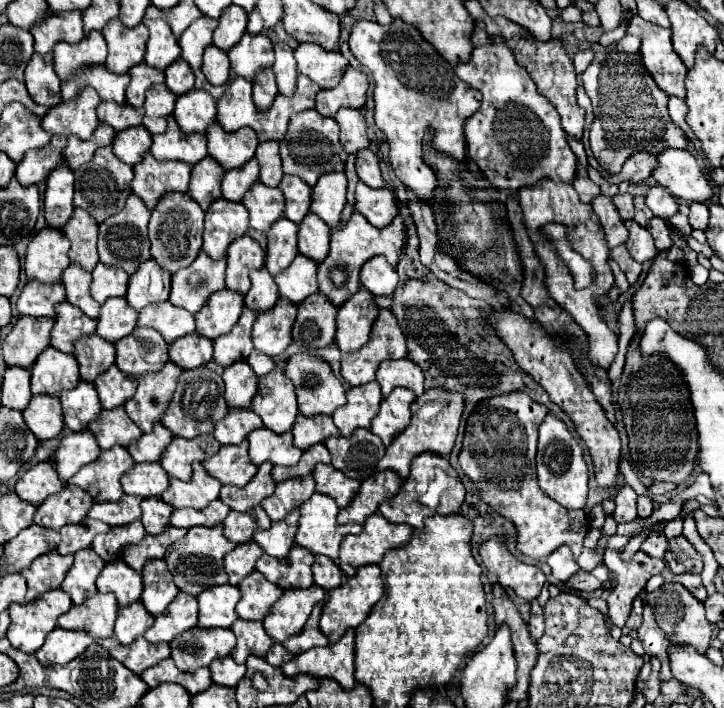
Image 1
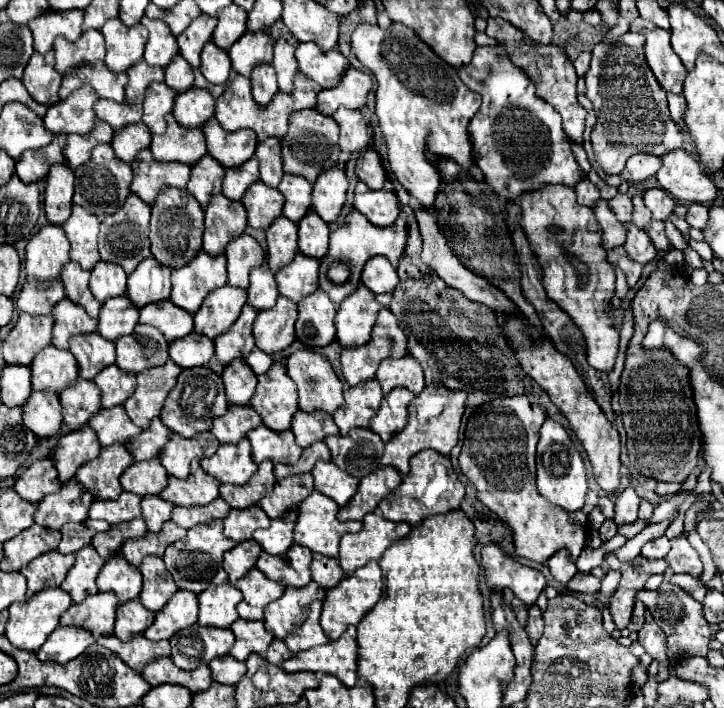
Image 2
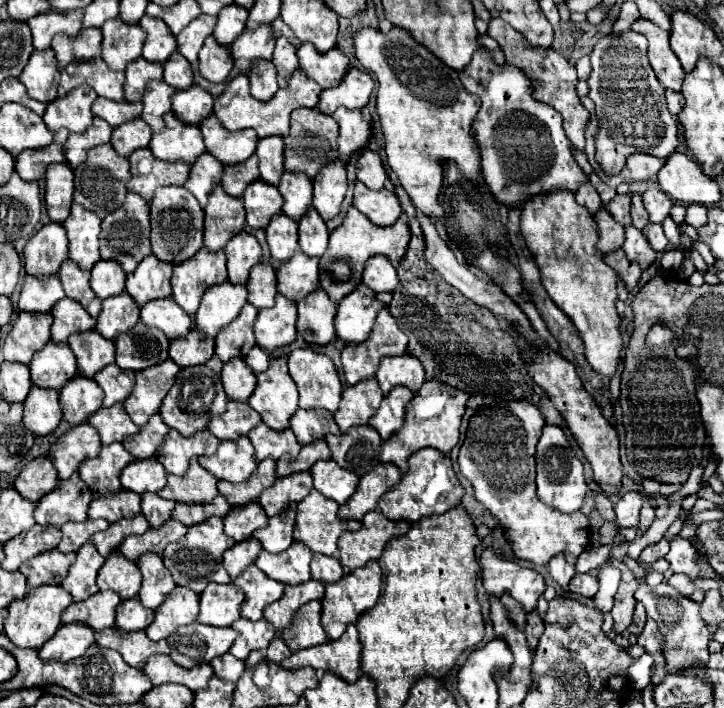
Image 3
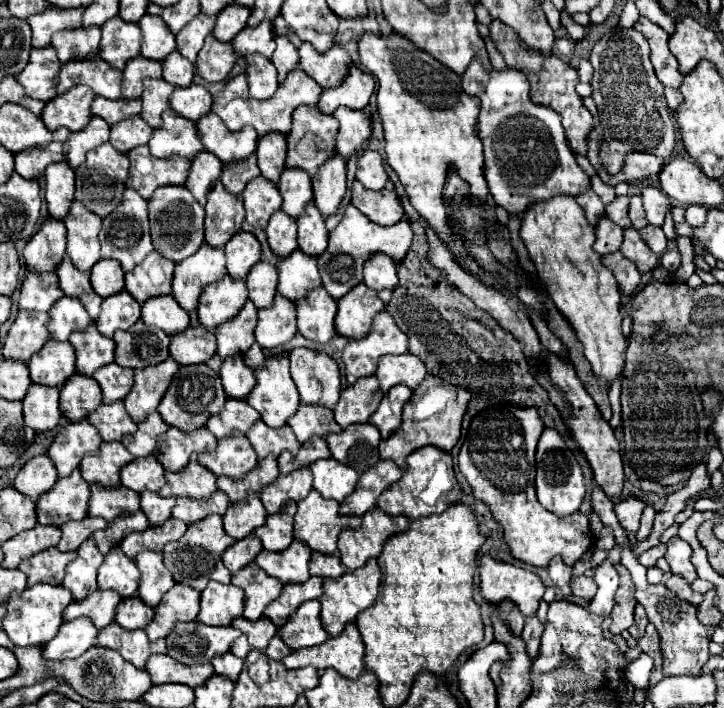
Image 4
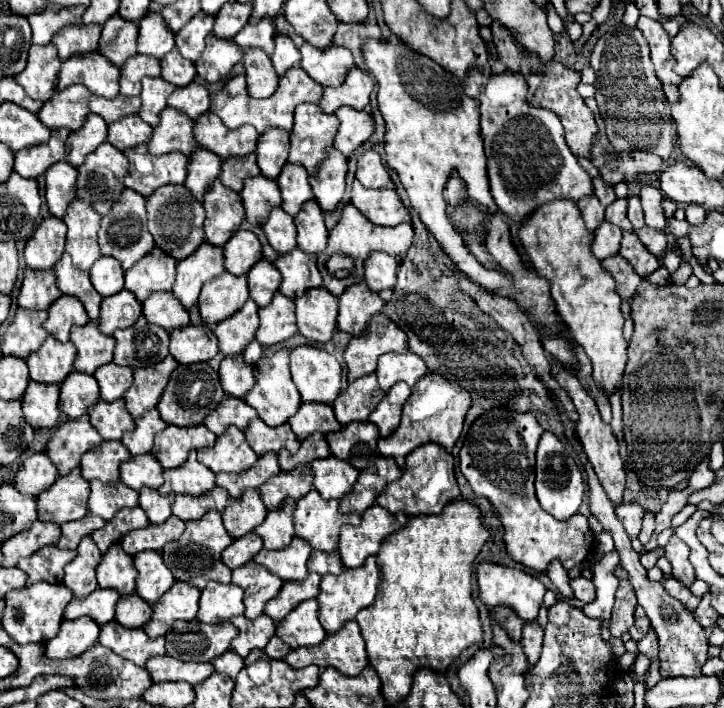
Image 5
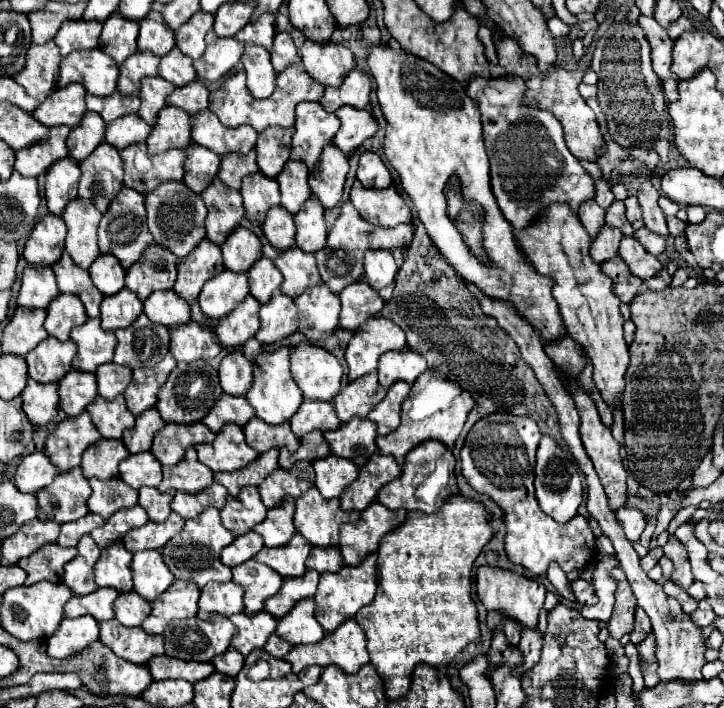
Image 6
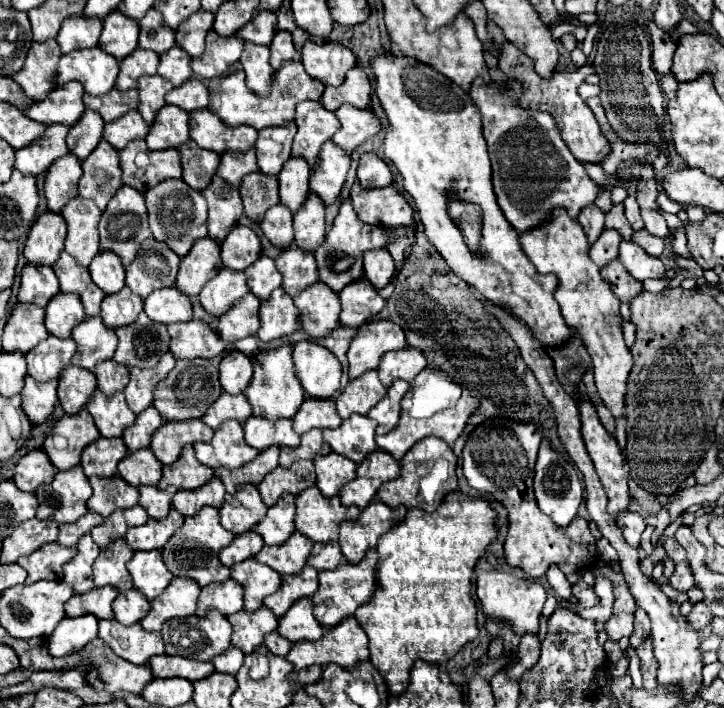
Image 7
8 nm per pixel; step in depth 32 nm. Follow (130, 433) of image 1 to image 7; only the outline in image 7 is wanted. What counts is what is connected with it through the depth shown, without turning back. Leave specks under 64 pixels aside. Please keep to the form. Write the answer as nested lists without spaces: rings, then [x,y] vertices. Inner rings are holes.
[[[96,390],[86,408],[92,414],[100,434],[106,438],[122,436],[124,428],[128,428],[136,420],[136,414],[128,408],[122,392],[106,396],[104,392]]]

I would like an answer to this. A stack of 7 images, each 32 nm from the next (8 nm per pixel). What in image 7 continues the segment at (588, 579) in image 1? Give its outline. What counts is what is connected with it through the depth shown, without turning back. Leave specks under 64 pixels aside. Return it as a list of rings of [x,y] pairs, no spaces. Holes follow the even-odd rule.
[[[578,582],[576,586],[572,586],[572,594],[578,598],[578,602],[582,606],[594,606],[594,604],[598,604],[598,596],[596,596],[594,588],[584,584],[584,582]]]

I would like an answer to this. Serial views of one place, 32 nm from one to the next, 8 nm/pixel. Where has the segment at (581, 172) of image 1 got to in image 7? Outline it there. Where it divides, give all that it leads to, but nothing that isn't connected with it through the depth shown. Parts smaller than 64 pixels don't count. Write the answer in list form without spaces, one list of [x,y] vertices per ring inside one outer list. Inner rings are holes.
[[[598,206],[584,208],[584,212],[580,212],[580,216],[578,216],[578,222],[582,224],[588,242],[594,244],[604,230],[604,212]]]

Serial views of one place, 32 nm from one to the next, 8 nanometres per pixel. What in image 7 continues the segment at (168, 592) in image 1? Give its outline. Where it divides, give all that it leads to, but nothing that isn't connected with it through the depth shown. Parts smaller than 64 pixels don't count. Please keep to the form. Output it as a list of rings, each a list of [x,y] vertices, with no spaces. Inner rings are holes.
[[[160,550],[134,552],[126,568],[134,580],[134,586],[144,592],[148,600],[154,600],[172,580],[172,572],[168,572]]]

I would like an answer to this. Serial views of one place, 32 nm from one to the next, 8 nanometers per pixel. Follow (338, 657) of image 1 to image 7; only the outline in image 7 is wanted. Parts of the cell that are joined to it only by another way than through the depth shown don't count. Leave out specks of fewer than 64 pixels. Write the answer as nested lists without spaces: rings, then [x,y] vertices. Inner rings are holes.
[[[348,616],[344,622],[336,624],[336,628],[328,628],[320,640],[302,640],[294,644],[286,658],[296,670],[312,664],[326,666],[330,662],[352,668],[356,662],[368,660],[368,636],[358,626],[356,618]]]

